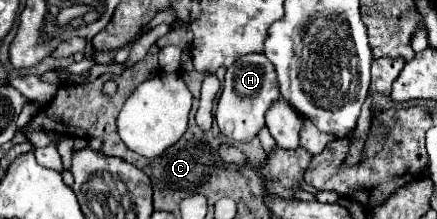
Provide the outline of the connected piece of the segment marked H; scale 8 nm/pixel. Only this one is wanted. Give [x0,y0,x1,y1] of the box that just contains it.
[216,53,280,141]

